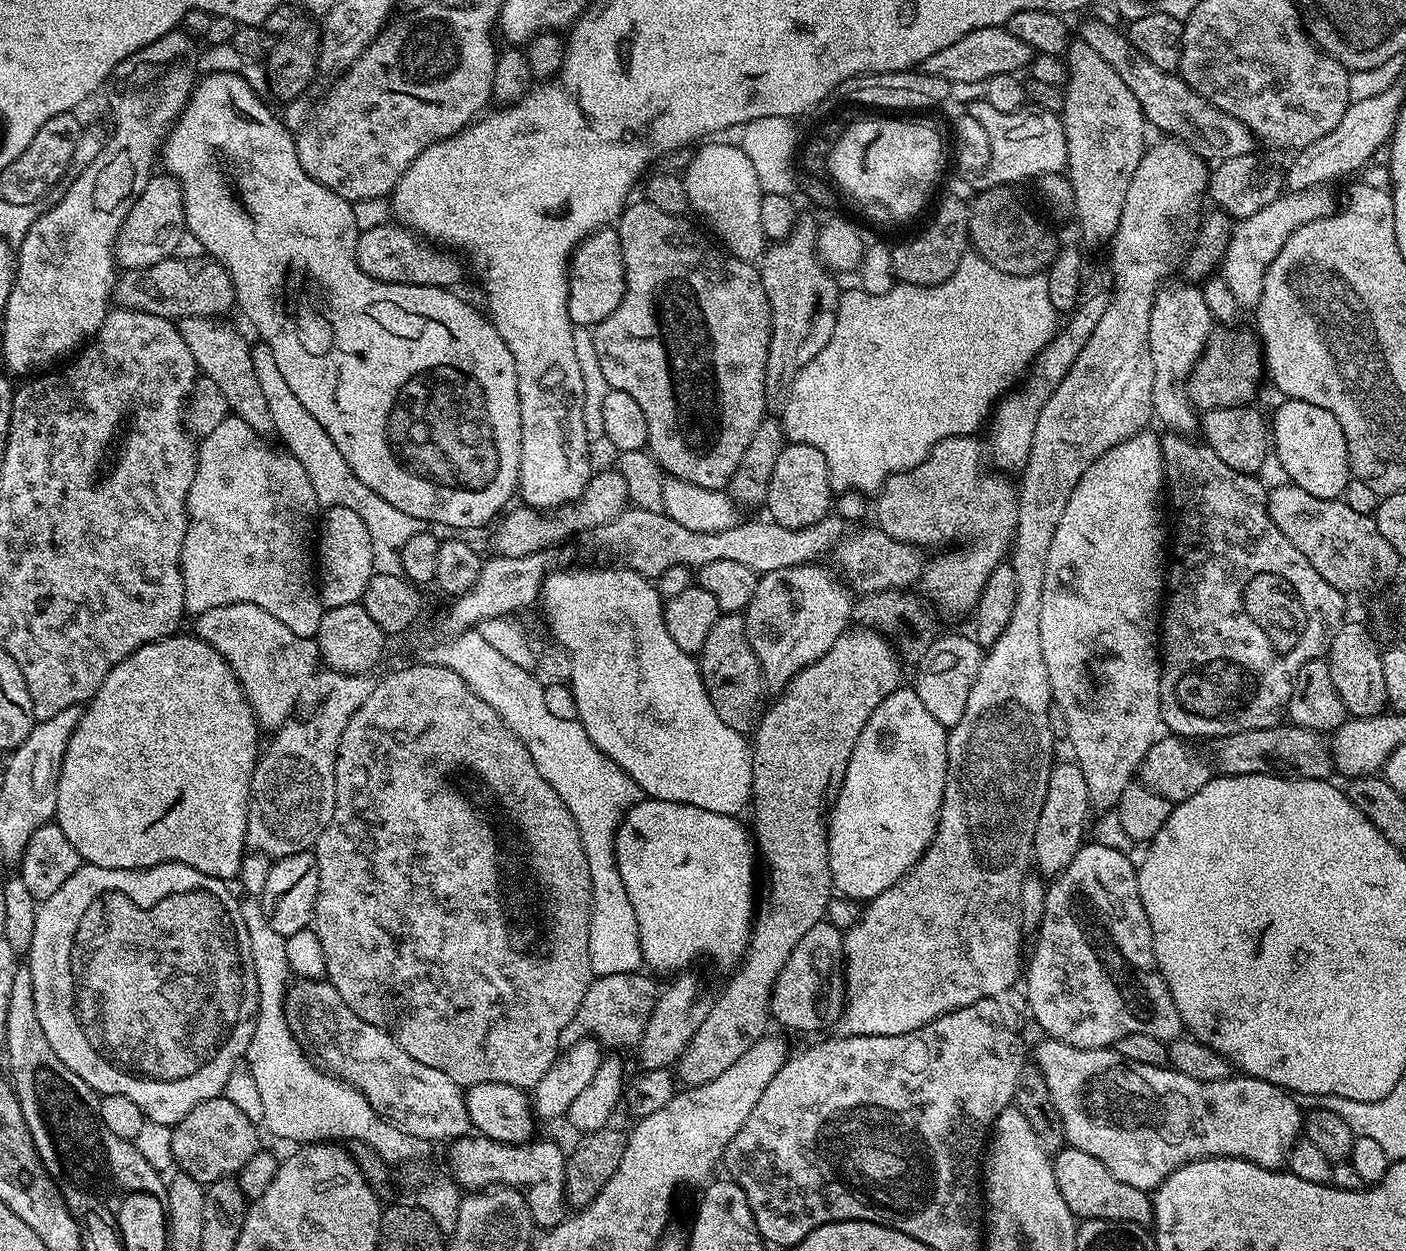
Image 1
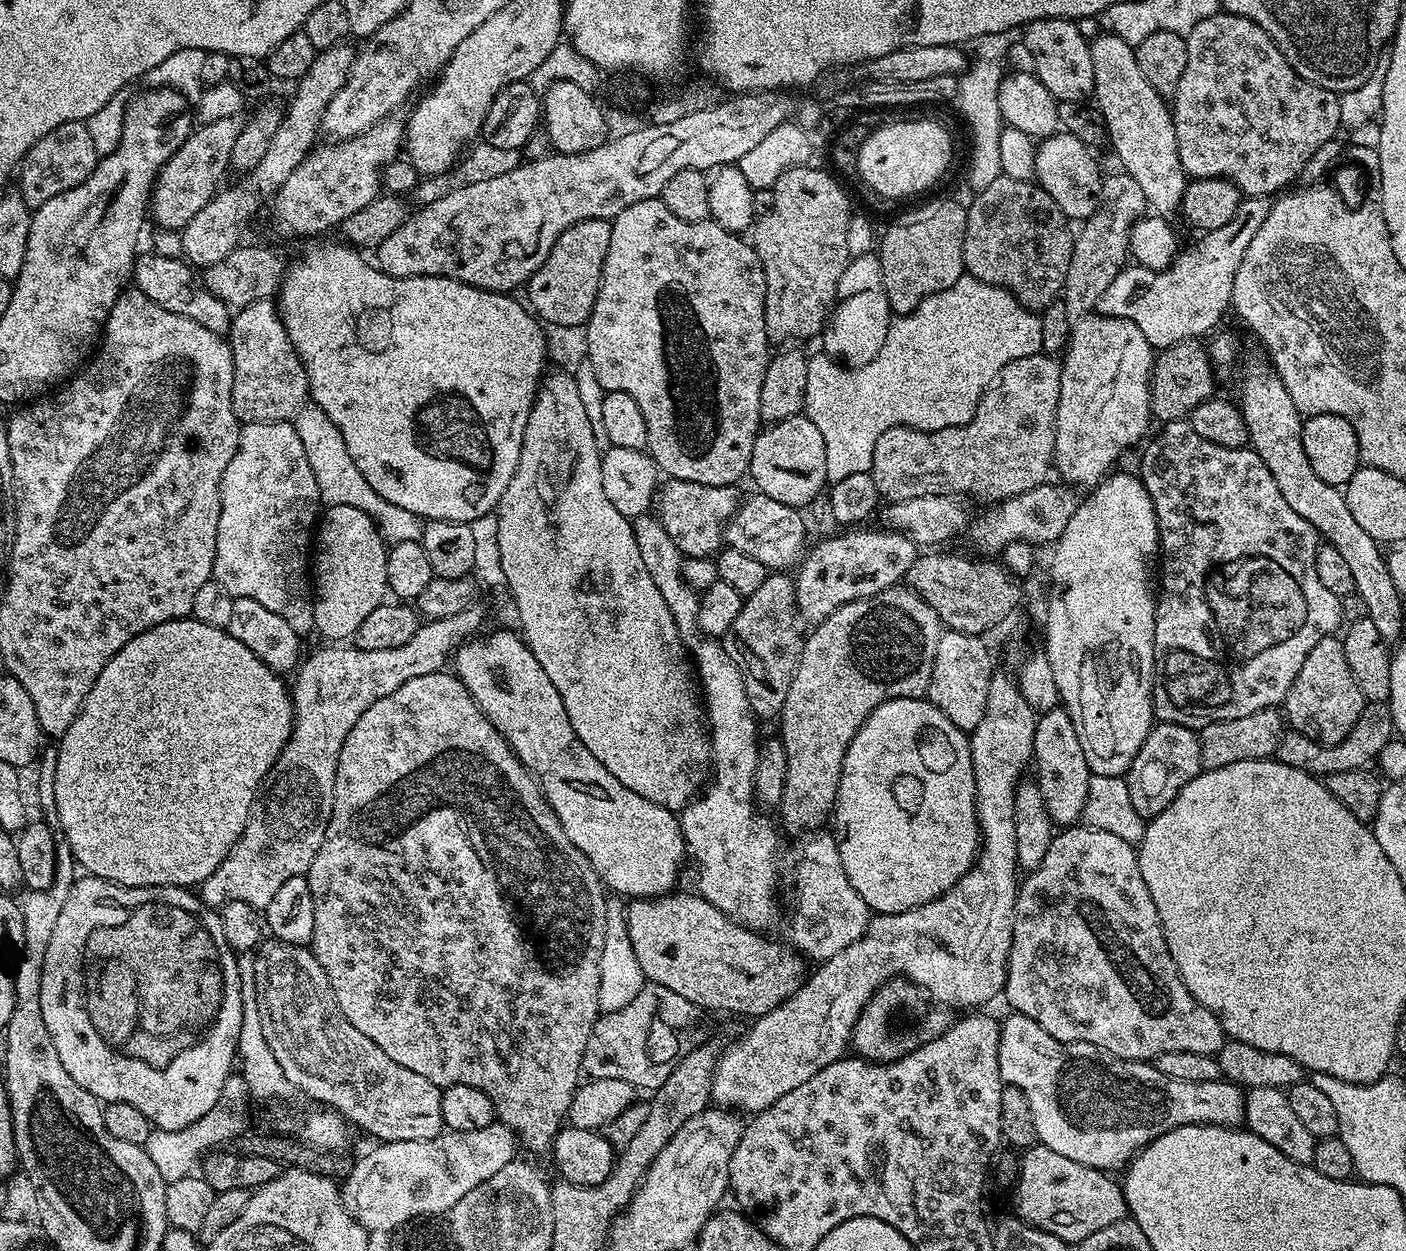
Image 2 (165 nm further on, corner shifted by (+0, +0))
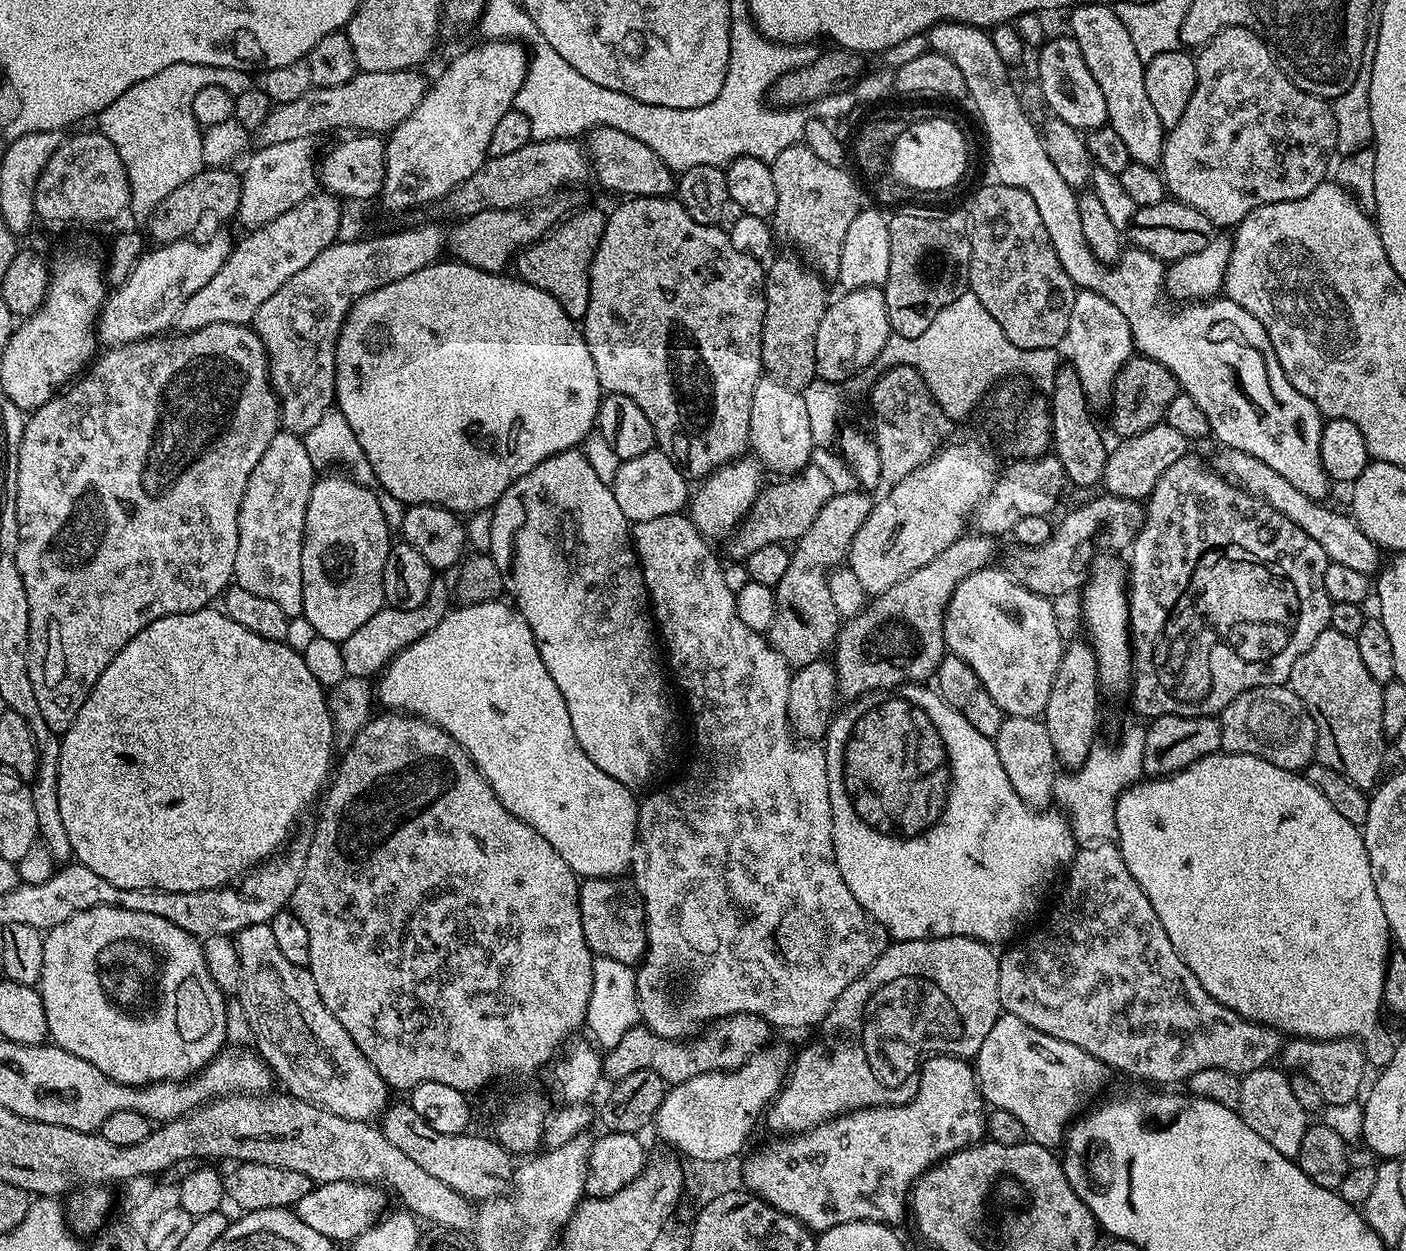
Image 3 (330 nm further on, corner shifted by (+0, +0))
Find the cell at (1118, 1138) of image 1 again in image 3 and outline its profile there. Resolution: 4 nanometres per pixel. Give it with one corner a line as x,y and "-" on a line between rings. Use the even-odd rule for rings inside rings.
1002,1014
994,1022
994,1026
990,1026
990,1034
986,1034
986,1042
982,1042
978,1054
974,1057
974,1067
976,1069
976,1082
980,1085
980,1095
984,1097
985,1101
987,1101
992,1108
1010,1110
1010,1114
1014,1114
1014,1118
1018,1118
1018,1122
1022,1122
1027,1139
1031,1141
1031,1143
1040,1144
1043,1148
1050,1149
1055,1149
1057,1145
1063,1141
1072,1121
1077,1119
1078,1113
1081,1111
1081,1109
1079,1110
1080,1103
1082,1103
1099,1084
1106,1083
1108,1076
1110,1076
1109,1068
1107,1068
1101,1060
1091,1056
1086,1050
1082,1050
1070,1042
1062,1042
1050,1034
1042,1034
1042,1030
1034,1030
1034,1026
1022,1022
1022,1018
1009,1016
1007,1014

